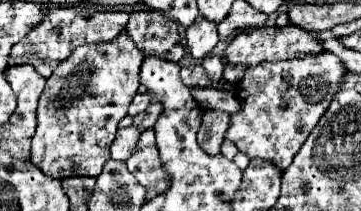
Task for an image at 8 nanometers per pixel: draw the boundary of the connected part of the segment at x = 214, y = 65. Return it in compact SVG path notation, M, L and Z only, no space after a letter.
M208 56L202 60L202 66L209 73L213 81L218 81L223 77L224 61L220 56Z

